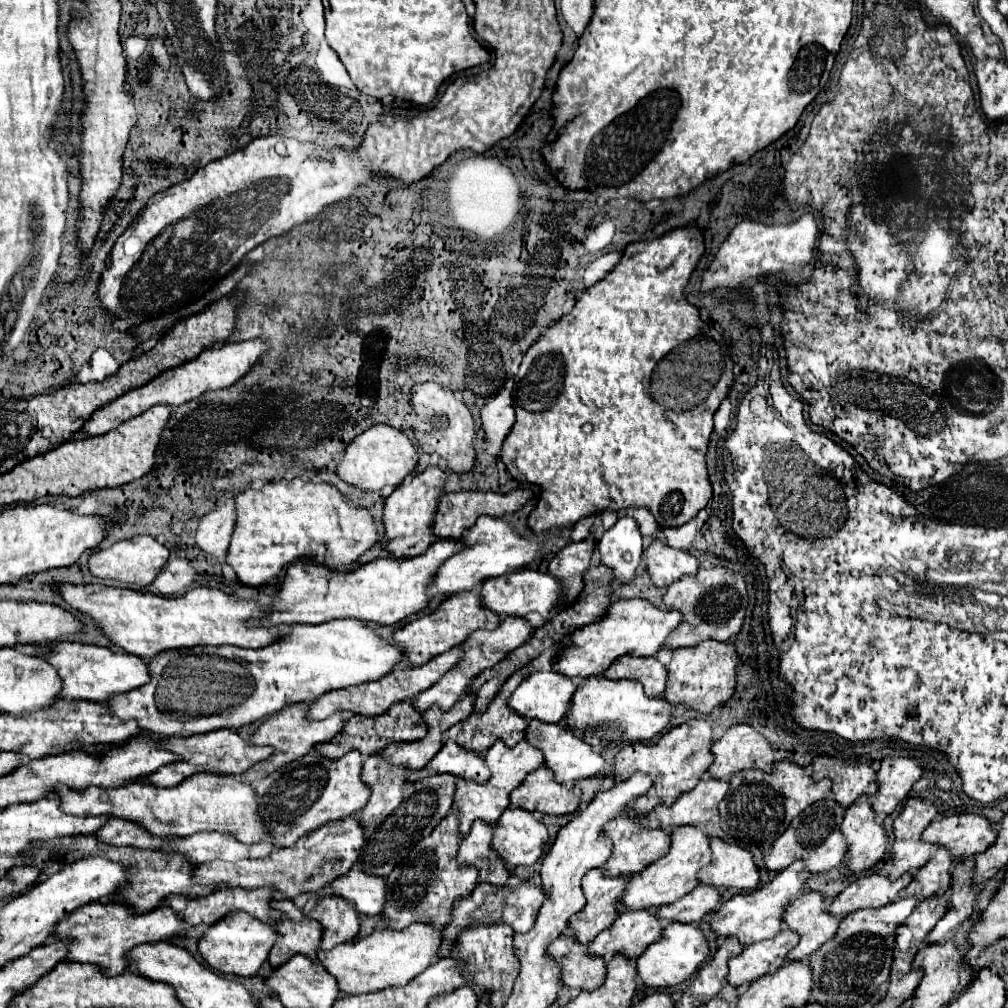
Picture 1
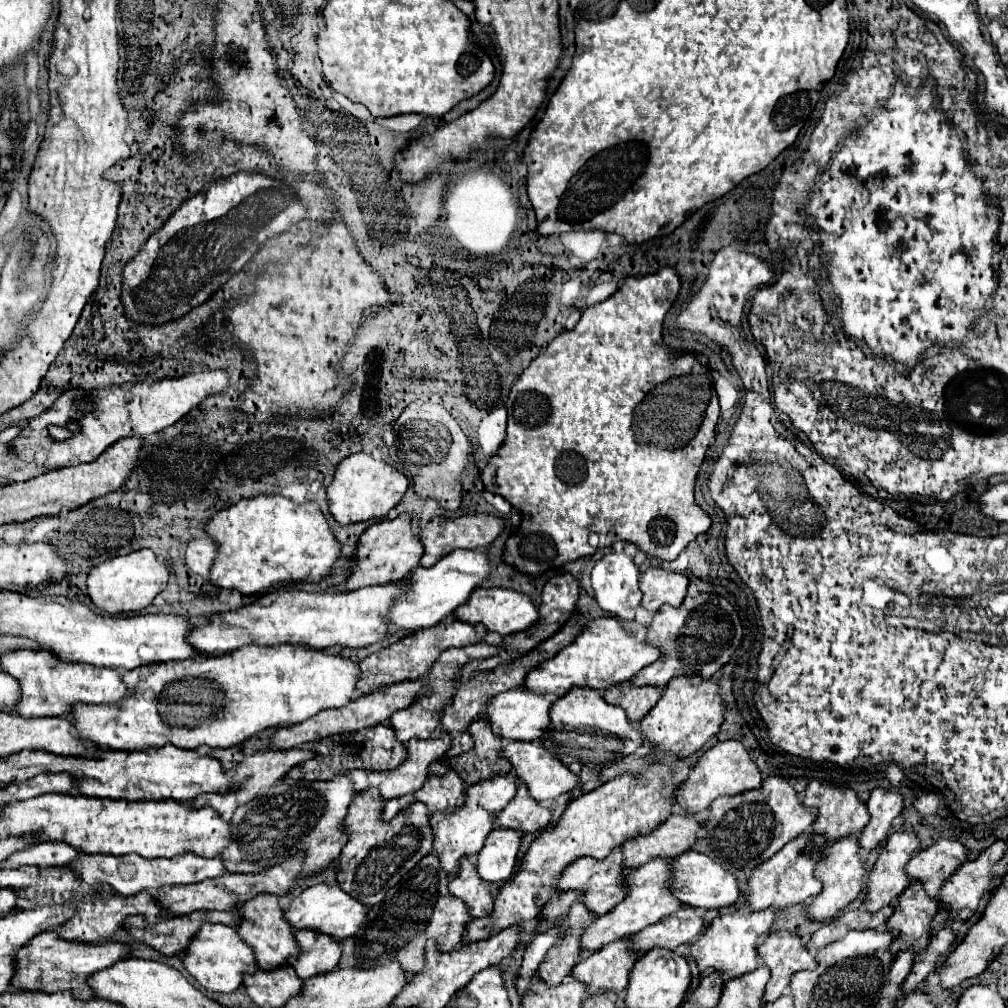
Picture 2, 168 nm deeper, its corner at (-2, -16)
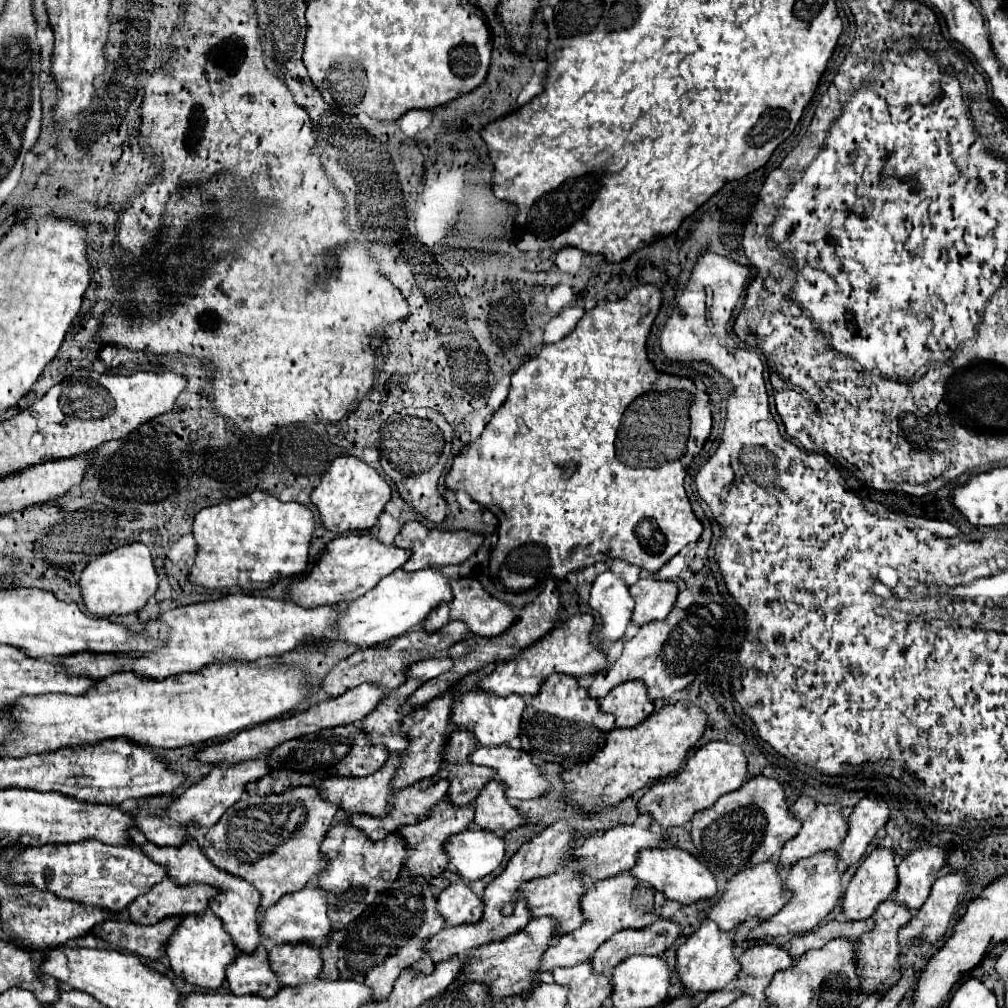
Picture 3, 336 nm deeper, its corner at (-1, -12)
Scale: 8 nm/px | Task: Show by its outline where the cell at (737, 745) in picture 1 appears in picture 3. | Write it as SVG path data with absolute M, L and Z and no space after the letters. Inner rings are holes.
M709 742L701 746L699 750L695 750L695 754L687 760L685 768L677 776L673 776L671 780L653 784L639 798L639 812L649 812L653 816L653 824L661 828L681 826L687 820L691 820L691 816L697 810L705 810L713 806L713 802L719 796L741 788L741 784L745 784L747 780L749 780L747 756L743 748L729 742Z

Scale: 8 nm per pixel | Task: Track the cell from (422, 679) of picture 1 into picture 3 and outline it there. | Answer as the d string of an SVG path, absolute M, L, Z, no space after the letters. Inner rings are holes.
M359 684L357 688L347 690L343 696L339 698L329 698L323 702L313 704L311 708L297 712L289 718L279 718L279 720L271 720L267 724L259 724L255 728L247 728L239 734L235 734L233 738L225 740L223 744L215 744L209 748L203 748L199 754L201 762L215 762L215 764L223 764L223 762L241 762L241 760L249 760L249 758L257 758L261 754L265 754L265 750L273 750L275 746L299 738L303 734L313 734L325 728L333 728L333 726L345 726L345 724L353 724L353 722L361 722L367 714L371 714L371 710L375 710L375 706L385 698L389 690L383 686L373 686L373 684Z

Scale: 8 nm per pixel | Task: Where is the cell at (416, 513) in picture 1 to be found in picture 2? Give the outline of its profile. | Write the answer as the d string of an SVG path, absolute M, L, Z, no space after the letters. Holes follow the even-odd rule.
M400 514L394 520L382 520L372 524L360 538L356 548L356 564L350 570L350 576L344 582L344 590L358 590L364 586L374 584L388 584L402 580L410 570L414 570L420 564L422 556L422 544L410 530L412 522L408 514Z

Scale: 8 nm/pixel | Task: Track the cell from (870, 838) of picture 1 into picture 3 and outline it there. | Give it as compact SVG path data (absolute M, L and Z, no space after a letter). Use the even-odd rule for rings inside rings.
M817 852L811 858L799 860L789 876L787 876L787 888L793 892L793 898L785 904L781 912L771 916L769 920L755 926L749 934L749 938L767 938L767 936L783 936L783 934L799 934L813 930L843 898L843 886L841 886L841 872L839 872L839 856L837 852Z

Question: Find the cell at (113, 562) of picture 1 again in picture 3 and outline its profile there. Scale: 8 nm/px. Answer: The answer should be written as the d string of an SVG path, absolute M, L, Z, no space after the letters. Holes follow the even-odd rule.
M127 544L121 548L115 548L109 554L99 556L97 560L89 562L85 570L81 572L81 594L85 600L85 606L95 616L121 616L141 610L147 600L157 592L159 576L153 566L151 550L145 544Z

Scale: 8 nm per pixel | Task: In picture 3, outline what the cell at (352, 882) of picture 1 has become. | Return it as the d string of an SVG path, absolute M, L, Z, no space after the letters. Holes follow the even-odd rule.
M317 884L307 886L303 890L291 892L283 896L277 904L265 910L261 920L261 932L265 938L273 940L275 944L287 944L287 942L311 942L313 946L317 942L323 942L333 932L333 922L329 918L329 908L337 906L337 896L319 888Z

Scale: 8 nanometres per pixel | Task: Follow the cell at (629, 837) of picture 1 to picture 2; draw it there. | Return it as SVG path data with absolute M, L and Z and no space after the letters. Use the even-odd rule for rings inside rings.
M614 848L604 860L592 860L592 858L580 858L574 860L572 864L568 864L564 868L564 872L560 874L560 878L556 880L556 892L566 892L566 890L578 890L584 894L582 904L594 914L594 916L602 916L606 912L610 912L620 900L624 900L624 874L626 870L622 868L622 852L618 848Z

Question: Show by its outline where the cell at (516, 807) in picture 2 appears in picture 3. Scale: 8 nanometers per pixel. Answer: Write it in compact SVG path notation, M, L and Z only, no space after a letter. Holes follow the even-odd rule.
M491 780L475 798L475 824L493 832L509 832L527 822L527 816L511 806L505 796L505 784L501 780Z

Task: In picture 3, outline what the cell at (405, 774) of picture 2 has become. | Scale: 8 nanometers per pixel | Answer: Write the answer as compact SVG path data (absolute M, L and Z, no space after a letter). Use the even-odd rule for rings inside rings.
M391 754L387 764L383 764L383 768L379 768L375 774L369 774L369 776L363 776L363 778L347 778L347 776L329 776L325 782L323 782L323 796L331 802L339 802L341 808L345 812L365 812L365 814L371 814L371 816L385 816L389 812L389 800L391 800L391 794L395 792L391 782L395 778L395 772L399 770L399 764L401 764L401 758L403 754Z

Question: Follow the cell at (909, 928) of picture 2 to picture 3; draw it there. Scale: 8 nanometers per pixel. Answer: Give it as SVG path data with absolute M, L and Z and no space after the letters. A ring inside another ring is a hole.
M885 900L875 910L875 914L873 914L875 928L871 932L863 934L859 944L857 944L857 962L861 966L863 992L889 990L899 980L899 976L901 976L901 966L899 966L901 946L899 946L899 940L897 940L897 932L903 924L907 924L911 920L911 916L913 916L913 912L907 906L903 906L895 900Z

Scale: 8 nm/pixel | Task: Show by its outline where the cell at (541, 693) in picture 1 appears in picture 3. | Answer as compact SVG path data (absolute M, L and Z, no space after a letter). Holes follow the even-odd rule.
M475 690L469 694L463 694L457 704L453 706L451 720L457 724L457 728L465 728L477 736L477 742L481 746L497 746L497 744L509 744L511 740L521 736L521 718L523 710L527 708L527 702L519 694L509 696L495 696L485 690Z

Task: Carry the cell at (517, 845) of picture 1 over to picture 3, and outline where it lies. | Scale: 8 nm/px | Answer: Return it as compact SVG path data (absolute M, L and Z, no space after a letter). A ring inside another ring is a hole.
M467 828L447 840L445 850L451 864L465 880L481 880L495 872L505 856L505 840L483 828Z

